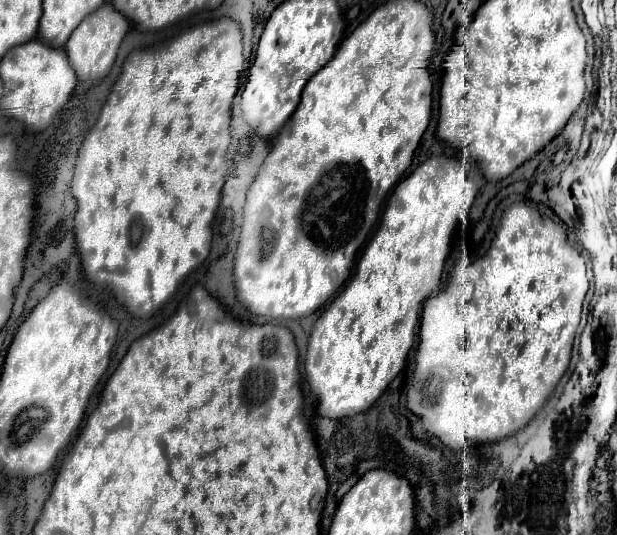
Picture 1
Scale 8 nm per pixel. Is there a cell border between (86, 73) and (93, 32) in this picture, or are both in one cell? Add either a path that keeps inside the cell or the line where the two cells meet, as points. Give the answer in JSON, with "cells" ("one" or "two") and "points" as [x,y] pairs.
{"cells":"one","points":[[90,53]]}

